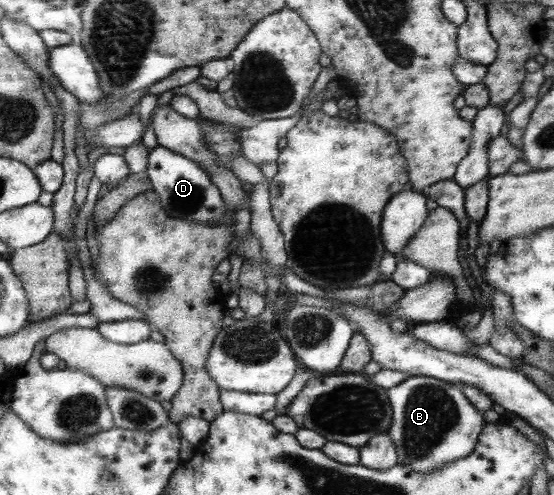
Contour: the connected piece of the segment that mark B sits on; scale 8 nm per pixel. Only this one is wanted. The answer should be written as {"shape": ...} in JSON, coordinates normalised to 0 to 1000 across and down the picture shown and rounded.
{"shape":[[[745,760],[700,788],[708,820],[706,863],[699,867],[724,939],[776,954],[796,939],[843,923],[859,905],[874,867],[868,834],[834,798],[830,784],[771,760]]]}

